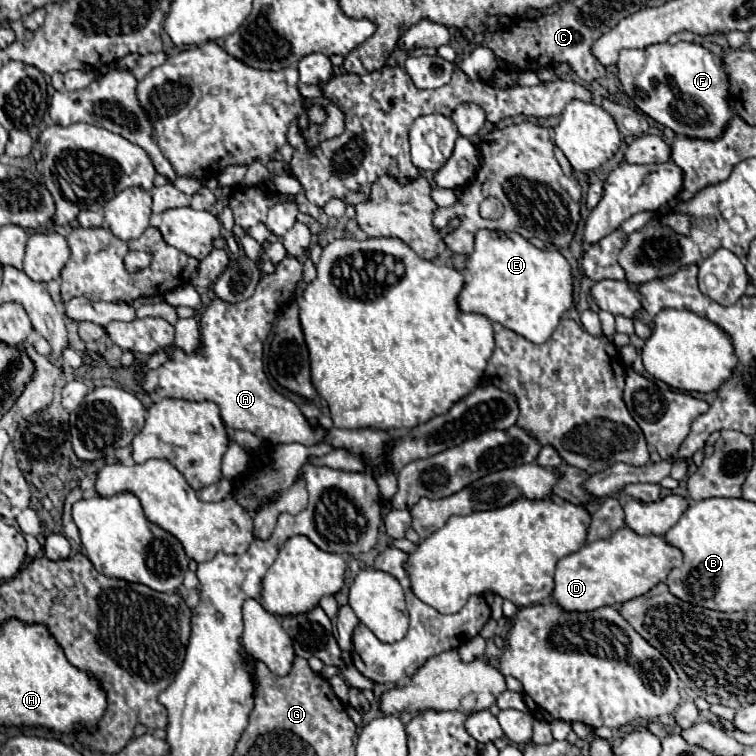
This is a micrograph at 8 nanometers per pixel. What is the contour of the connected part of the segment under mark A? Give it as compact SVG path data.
M287 256L283 262L275 266L275 272L265 276L251 298L227 304L217 298L201 316L201 346L195 354L185 354L175 348L175 356L171 362L161 364L157 370L145 370L143 388L155 392L159 398L183 398L193 402L215 402L221 410L221 418L227 428L249 430L259 438L271 444L287 444L299 442L303 446L313 446L319 442L327 442L333 448L345 448L353 456L363 458L363 462L373 468L377 474L387 474L393 470L389 462L387 446L397 440L385 430L323 430L319 424L311 426L311 422L303 416L303 412L277 392L263 370L263 340L271 328L273 320L279 314L279 304L289 300L289 290L295 290L295 284L303 278L303 266Z

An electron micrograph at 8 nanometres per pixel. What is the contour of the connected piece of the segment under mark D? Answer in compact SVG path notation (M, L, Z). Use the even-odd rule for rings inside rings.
M619 528L609 538L585 544L575 554L559 560L553 598L565 612L591 612L601 606L621 606L663 582L673 568L681 566L681 562L681 552L669 546L663 538L639 536L633 530Z

